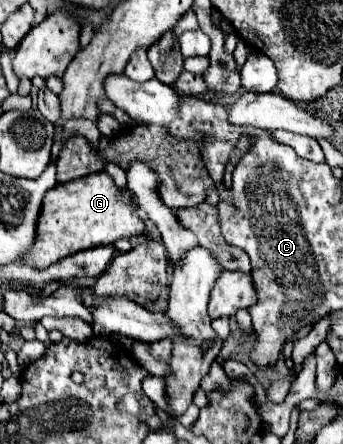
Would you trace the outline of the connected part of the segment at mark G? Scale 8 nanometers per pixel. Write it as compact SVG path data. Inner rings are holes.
M104 170L98 174L90 174L86 178L56 184L44 196L36 244L22 258L22 262L36 268L46 268L58 262L60 258L66 258L86 248L116 244L122 238L130 240L144 236L146 224L142 218L134 214L136 208L138 206L134 202L134 194L128 188L116 186L112 176L108 176Z

